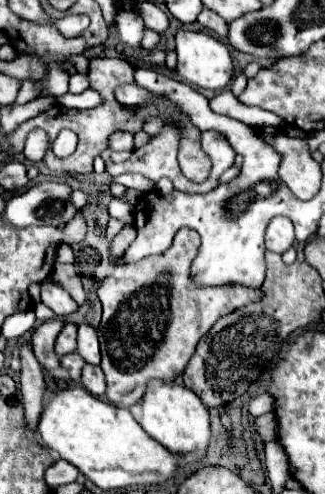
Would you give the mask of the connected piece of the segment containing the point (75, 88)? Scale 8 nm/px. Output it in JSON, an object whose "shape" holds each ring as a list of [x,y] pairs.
{"shape":[[[74,75],[74,77],[70,77],[70,93],[82,93],[82,91],[86,91],[88,89],[88,79],[86,79],[86,75]]]}

